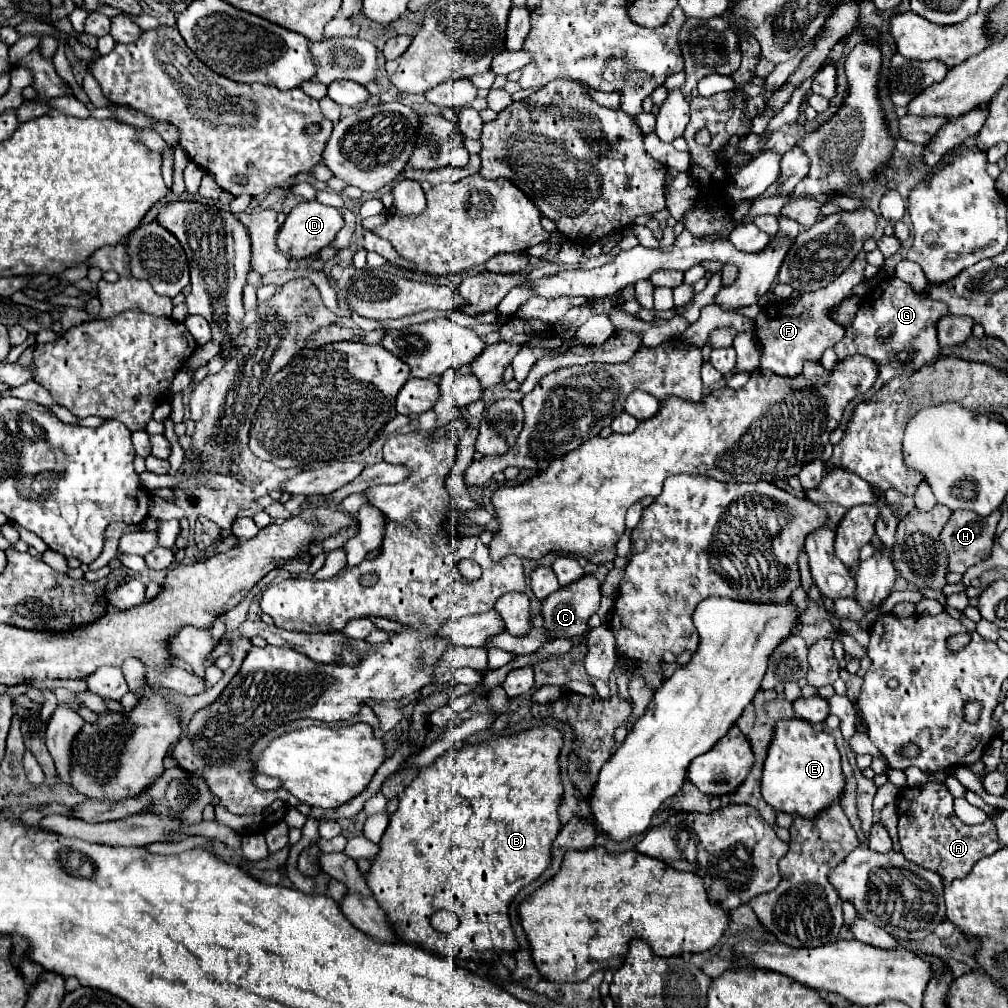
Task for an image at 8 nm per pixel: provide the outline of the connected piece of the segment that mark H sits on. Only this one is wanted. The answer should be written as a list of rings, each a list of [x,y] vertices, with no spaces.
[[[957,510],[951,514],[949,522],[945,524],[945,530],[941,530],[941,544],[945,546],[949,556],[949,572],[963,574],[967,568],[989,558],[999,518],[1001,518],[1001,510],[995,510],[991,516],[979,516],[969,510]]]

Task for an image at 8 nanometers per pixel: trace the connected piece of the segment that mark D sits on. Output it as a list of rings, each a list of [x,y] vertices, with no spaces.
[[[317,200],[297,204],[289,212],[285,224],[279,230],[277,250],[283,252],[283,254],[289,254],[289,258],[297,258],[297,260],[309,258],[313,254],[319,254],[319,250],[325,248],[327,244],[331,244],[341,228],[343,228],[343,216],[341,216],[341,212],[337,208],[319,204]]]

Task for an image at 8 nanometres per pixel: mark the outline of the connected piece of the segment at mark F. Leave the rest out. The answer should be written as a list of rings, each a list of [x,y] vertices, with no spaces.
[[[861,250],[861,254],[857,254],[851,266],[827,288],[817,292],[799,292],[795,302],[779,300],[761,308],[761,312],[755,318],[755,334],[761,344],[761,370],[771,370],[781,376],[801,374],[805,362],[819,362],[823,352],[827,348],[833,348],[845,336],[845,328],[829,320],[829,312],[851,296],[853,286],[865,280],[865,264],[865,252]]]

